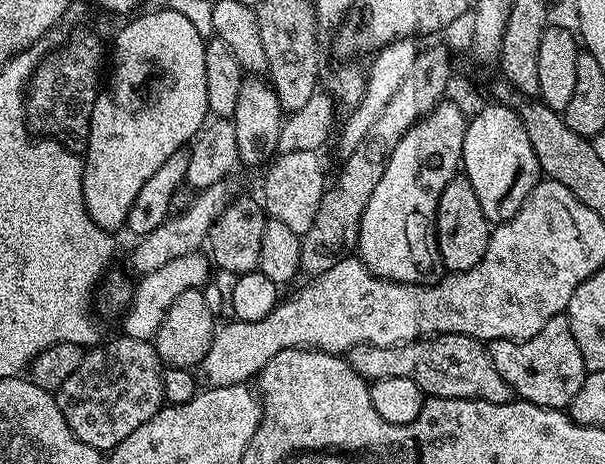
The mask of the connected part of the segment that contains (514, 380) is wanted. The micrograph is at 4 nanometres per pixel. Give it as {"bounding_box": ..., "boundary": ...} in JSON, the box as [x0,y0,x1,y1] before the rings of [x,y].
{"bounding_box":[489,315,583,409],"boundary":[[[566,315],[550,316],[540,332],[527,339],[492,340],[489,351],[497,374],[501,374],[512,393],[543,408],[566,409],[583,384],[583,355],[577,350],[577,338],[573,338]]]}

